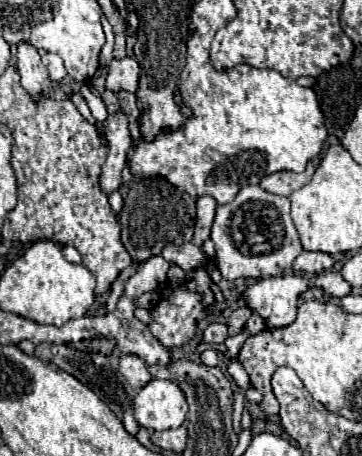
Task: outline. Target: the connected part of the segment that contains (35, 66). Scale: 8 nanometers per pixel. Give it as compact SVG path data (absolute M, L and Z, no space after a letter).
M20 43L16 51L16 69L22 77L22 87L38 101L50 91L48 71L40 61L38 51L30 43Z

